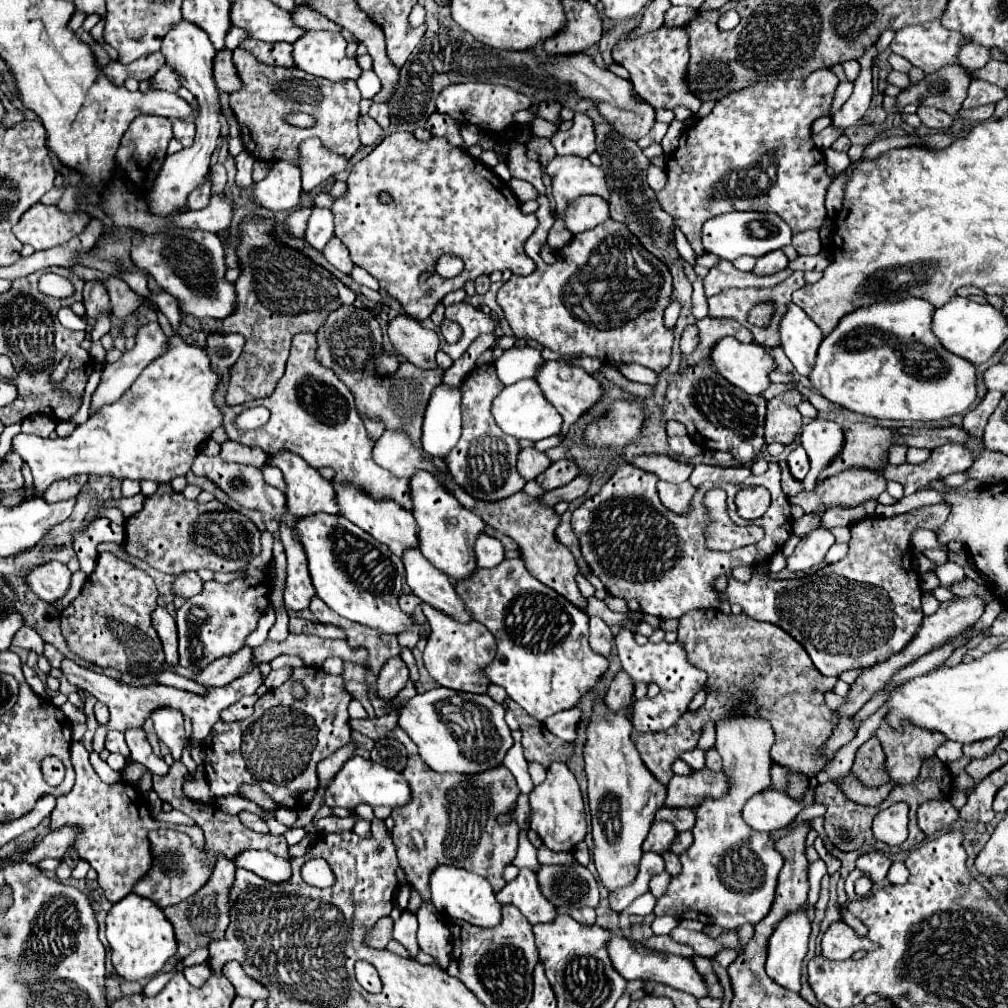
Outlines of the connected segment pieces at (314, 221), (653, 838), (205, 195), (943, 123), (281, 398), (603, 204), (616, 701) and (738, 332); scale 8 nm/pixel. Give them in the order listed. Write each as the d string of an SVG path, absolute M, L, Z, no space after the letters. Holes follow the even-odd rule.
M314 207L312 215L310 215L310 221L308 221L308 229L306 229L306 241L310 245L314 245L316 249L322 249L332 235L334 235L332 211Z
M658 821L652 825L646 841L644 841L644 851L654 851L654 853L664 853L672 847L674 839L676 839L676 829L672 823L666 821Z
M208 177L208 181L200 189L190 193L188 209L204 209L208 203L210 203L210 177Z
M918 107L918 117L920 121L930 127L930 129L946 129L952 123L952 115L940 111L940 109L932 109L932 107Z
M210 333L206 339L206 353L210 357L210 365L216 373L220 373L221 380L214 393L214 401L222 415L222 427L230 441L248 445L248 447L262 447L266 453L276 453L280 449L288 449L298 453L308 461L312 467L334 467L336 475L334 481L350 481L364 491L372 491L374 497L392 497L404 509L412 509L412 501L408 499L408 479L396 479L386 469L380 469L372 461L372 443L366 437L364 421L360 419L354 397L346 389L346 385L326 367L322 367L314 355L316 351L316 337L312 333L298 333L292 341L286 373L278 381L274 393L270 397L254 399L250 406L266 407L270 411L270 419L266 425L254 431L236 431L232 425L232 417L236 417L244 406L231 407L225 402L225 395L230 378L230 369L242 351L242 337L240 335L222 335ZM220 351L228 351L228 355L220 355Z
M584 195L570 204L564 215L558 211L552 211L552 215L562 217L572 233L580 233L604 223L610 217L610 211L606 199L598 195Z
M620 669L610 683L606 703L610 705L612 711L620 711L632 703L632 695L634 695L634 681L630 679L628 673L624 673L624 669Z
M706 315L706 317L700 319L696 325L698 325L698 329L700 329L702 341L700 341L696 353L692 353L692 355L686 357L686 361L688 361L690 365L704 363L704 357L708 355L710 345L714 345L722 335L724 335L724 337L726 337L726 335L732 335L732 337L738 337L740 341L754 341L752 333L750 333L744 325L740 325L736 319L732 321L732 319L718 319L718 317Z

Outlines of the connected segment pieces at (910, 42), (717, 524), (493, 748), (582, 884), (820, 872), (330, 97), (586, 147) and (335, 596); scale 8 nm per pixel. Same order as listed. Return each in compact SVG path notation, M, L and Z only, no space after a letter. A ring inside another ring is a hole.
M928 21L924 25L900 29L894 35L890 49L926 73L934 73L944 65L958 63L956 55L964 43L968 43L964 35L944 29L940 21Z
M722 489L708 491L704 505L710 509L710 515L712 515L712 525L706 529L708 549L738 549L754 543L754 539L764 537L764 530L758 525L738 527L728 517L726 493Z
M434 687L392 709L384 705L384 713L396 713L398 725L418 745L420 757L428 767L440 773L480 773L498 767L512 747L514 739L504 721L504 707L490 695L476 695Z
M578 861L572 865L540 865L536 881L542 895L558 911L598 905L598 883L588 867Z
M822 859L808 863L808 899L806 903L798 909L792 911L788 915L784 915L772 929L770 937L768 937L768 957L766 957L766 973L780 983L782 987L790 989L790 991L800 991L800 965L802 959L808 951L808 937L810 937L810 919L808 919L808 911L816 905L818 897L820 897L820 879L826 875L826 865Z
M236 49L234 51L234 67L238 71L240 83L242 87L234 93L230 93L230 107L240 123L240 137L242 143L246 147L246 151L260 161L288 161L292 165L300 163L300 143L308 137L320 137L322 145L326 149L330 149L332 153L344 155L344 157L354 157L358 147L360 147L360 139L358 139L358 131L356 131L356 121L360 117L360 109L358 109L358 101L360 101L360 91L356 87L356 81L328 81L324 77L316 77L310 75L306 71L302 71L300 67L268 67L260 61L256 61L248 51L244 49ZM290 113L308 113L316 119L316 125L310 129L300 129L294 127L290 123L286 123L286 115Z
M576 113L574 125L567 131L556 131L550 137L550 143L554 145L558 155L578 155L588 157L596 149L596 135L594 135L594 123L588 115Z
M314 513L296 519L294 533L298 535L308 557L308 571L316 595L338 615L378 627L384 633L400 633L414 619L400 611L398 595L402 593L404 565L384 543L376 541L366 531L358 529L344 515Z

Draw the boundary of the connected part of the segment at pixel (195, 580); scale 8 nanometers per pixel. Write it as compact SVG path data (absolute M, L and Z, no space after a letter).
M184 571L174 579L172 591L174 591L174 595L188 599L188 597L194 597L196 593L200 593L200 585L202 585L202 579L194 571Z

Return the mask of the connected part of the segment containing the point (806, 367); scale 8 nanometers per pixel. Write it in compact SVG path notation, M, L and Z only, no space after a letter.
M788 303L788 309L780 319L778 335L780 347L784 349L786 357L792 361L796 371L808 377L814 365L818 345L822 341L820 329L810 321L810 317L804 313L802 307Z

